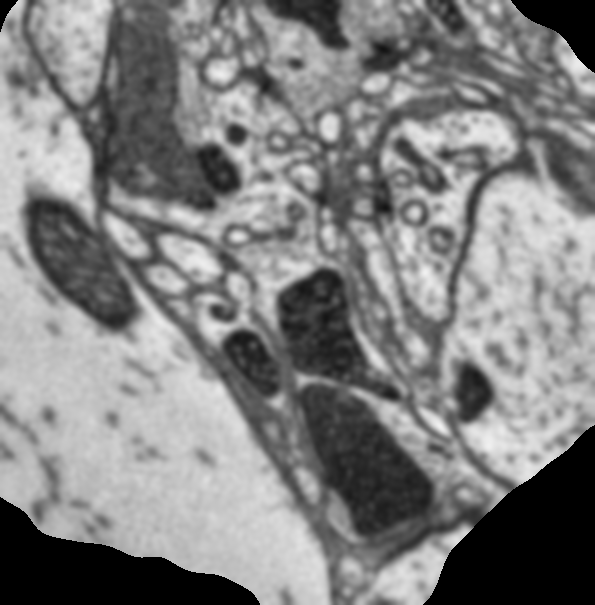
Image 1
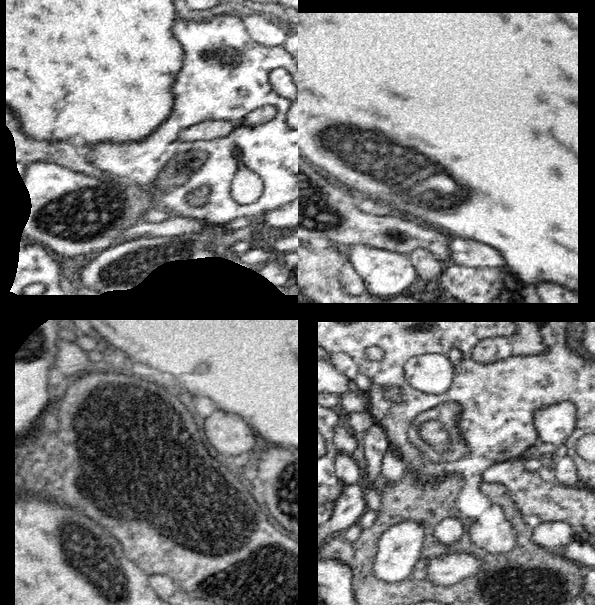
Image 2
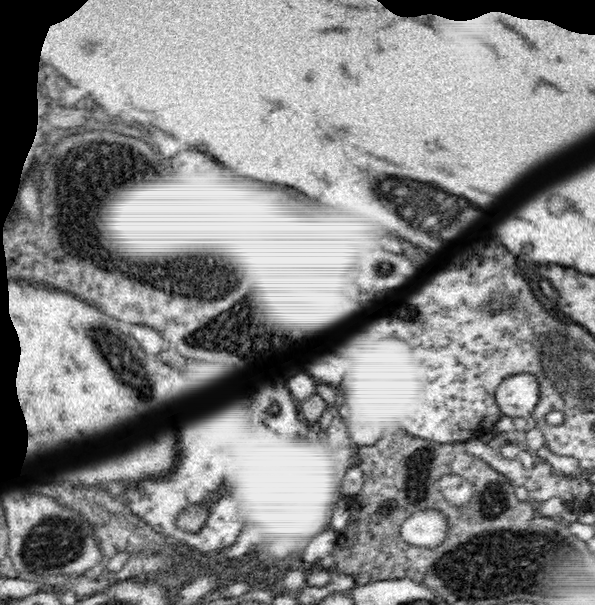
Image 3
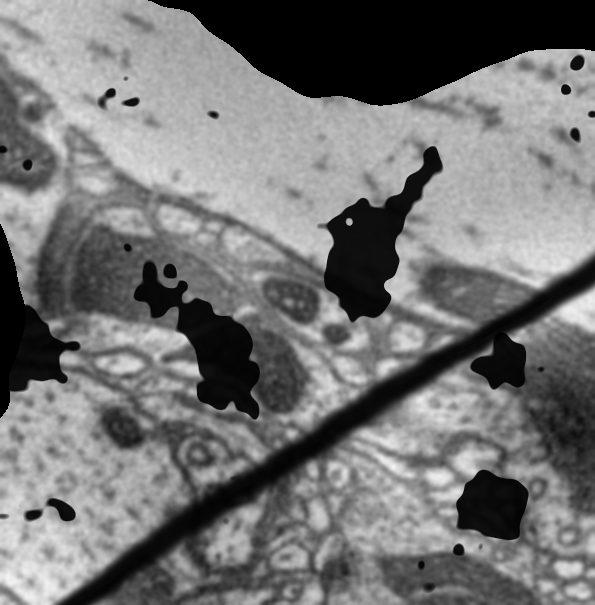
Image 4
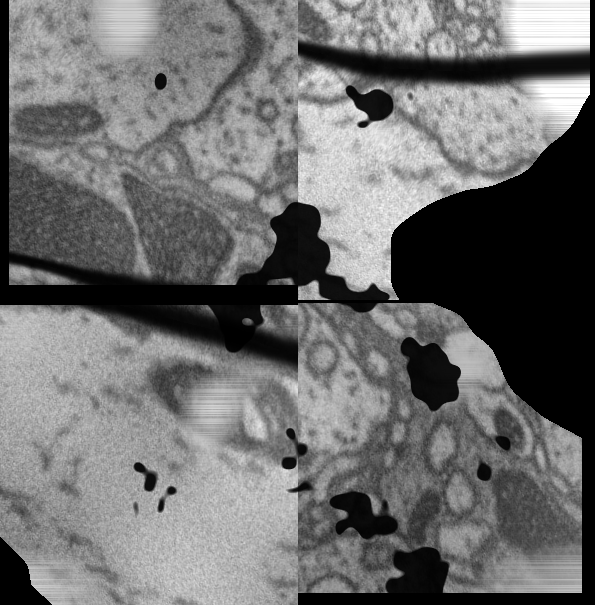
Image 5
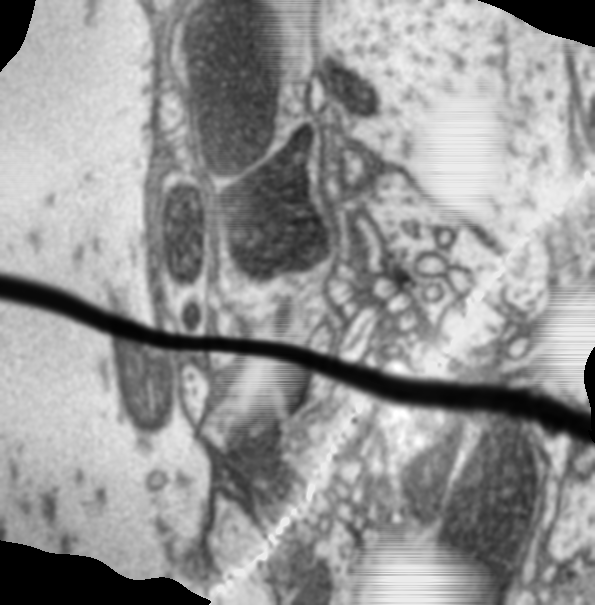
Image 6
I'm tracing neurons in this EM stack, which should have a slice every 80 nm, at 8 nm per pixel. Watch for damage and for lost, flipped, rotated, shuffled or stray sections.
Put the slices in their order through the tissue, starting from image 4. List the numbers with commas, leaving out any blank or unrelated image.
4, 1, 6, 3, 5, 2

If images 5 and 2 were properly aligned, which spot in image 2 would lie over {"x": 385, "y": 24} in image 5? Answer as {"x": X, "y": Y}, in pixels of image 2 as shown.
{"x": 484, "y": 383}

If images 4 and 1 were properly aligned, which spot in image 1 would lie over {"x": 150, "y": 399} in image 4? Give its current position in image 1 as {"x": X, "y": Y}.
{"x": 427, "y": 374}

